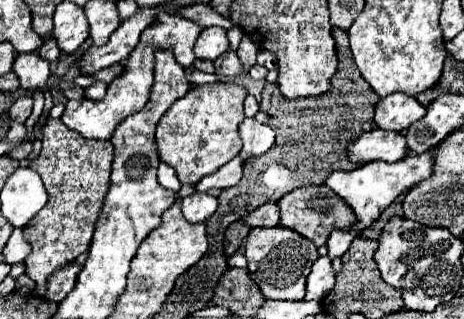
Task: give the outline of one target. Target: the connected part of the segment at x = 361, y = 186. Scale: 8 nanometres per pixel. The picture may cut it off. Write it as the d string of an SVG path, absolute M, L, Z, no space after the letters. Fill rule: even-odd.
M429 149L421 155L407 155L405 159L401 161L395 161L395 163L387 163L387 161L369 161L353 171L333 171L325 185L331 187L355 213L357 221L349 227L349 229L335 229L331 235L329 235L329 241L327 241L327 247L329 247L329 257L335 259L335 257L341 257L351 241L363 231L367 229L369 225L373 225L379 215L383 213L383 209L387 209L407 187L413 187L415 183L419 183L421 179L427 179L431 175L431 165L433 165L433 151L435 149Z

